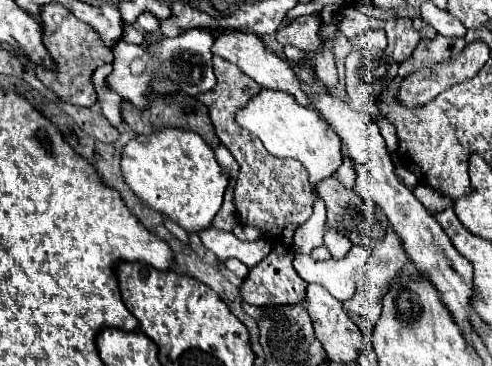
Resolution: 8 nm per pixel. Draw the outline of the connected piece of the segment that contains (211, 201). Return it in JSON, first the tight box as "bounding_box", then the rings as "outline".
{"bounding_box":[120,128,228,234],"outline":[[[176,128],[132,138],[124,146],[120,166],[124,182],[142,200],[142,204],[170,218],[188,234],[200,234],[212,224],[228,186],[228,178],[220,170],[214,150],[206,146],[198,134]]]}

